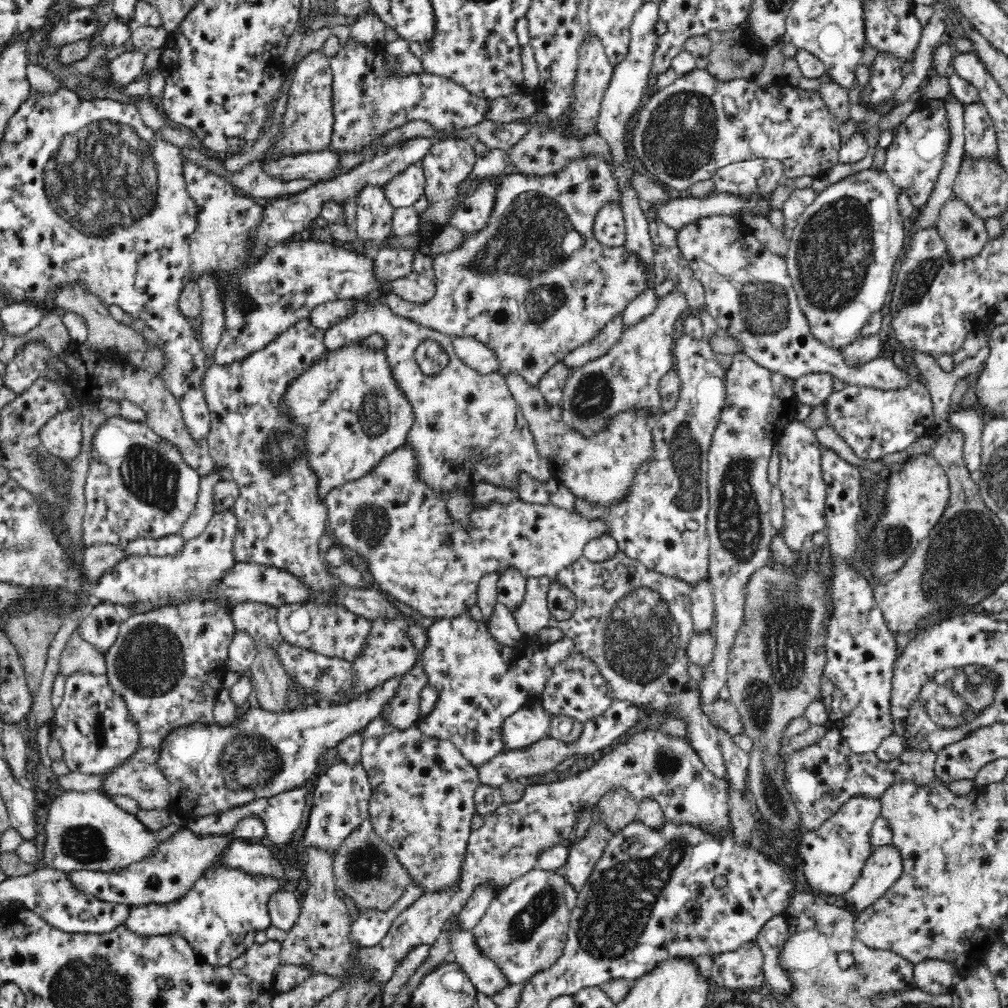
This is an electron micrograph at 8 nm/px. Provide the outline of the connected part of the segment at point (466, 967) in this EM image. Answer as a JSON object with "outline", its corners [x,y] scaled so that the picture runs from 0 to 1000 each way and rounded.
{"outline":[[[453,910],[448,927],[447,949],[457,958],[473,983],[490,988],[506,978],[506,972],[494,956],[475,945],[469,935],[468,926],[457,923],[453,917]]]}

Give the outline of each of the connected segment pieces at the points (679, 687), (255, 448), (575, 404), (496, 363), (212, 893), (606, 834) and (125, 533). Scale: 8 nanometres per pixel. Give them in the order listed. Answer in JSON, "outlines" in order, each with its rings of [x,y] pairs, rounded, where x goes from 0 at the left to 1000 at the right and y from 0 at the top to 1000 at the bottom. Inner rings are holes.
{"outlines":[[[[617,548],[605,556],[595,558],[587,558],[577,551],[571,558],[558,564],[552,573],[569,589],[571,603],[566,613],[556,616],[546,609],[542,597],[546,573],[524,573],[520,599],[509,608],[516,626],[528,630],[540,622],[554,623],[561,632],[569,636],[569,647],[581,646],[592,657],[596,668],[611,686],[611,692],[632,696],[632,699],[643,707],[650,705],[651,708],[659,710],[680,712],[685,719],[682,729],[699,762],[708,767],[710,772],[720,774],[720,757],[715,739],[715,732],[719,727],[713,721],[704,718],[701,710],[695,707],[693,678],[687,675],[682,667],[682,641],[688,631],[685,592],[687,582],[677,575],[659,572],[658,569],[643,564],[639,559]]],[[[307,316],[299,317],[238,359],[230,359],[226,363],[212,360],[203,370],[200,382],[209,409],[209,427],[204,437],[207,451],[213,465],[228,466],[230,476],[238,483],[237,494],[228,506],[235,516],[229,546],[231,555],[234,559],[281,565],[305,583],[307,593],[304,597],[312,601],[336,601],[335,583],[341,583],[342,579],[335,568],[327,569],[326,561],[321,559],[319,548],[315,545],[325,511],[315,467],[308,462],[305,429],[290,408],[280,407],[280,398],[287,384],[310,363],[325,354],[327,347],[322,341],[322,329],[319,325],[313,325]]],[[[673,287],[666,288],[653,296],[651,308],[643,315],[637,315],[631,323],[625,323],[617,329],[617,335],[603,352],[580,363],[570,364],[557,399],[561,419],[570,427],[585,432],[598,425],[602,416],[614,408],[637,405],[649,409],[651,415],[657,412],[654,379],[667,367],[670,359],[667,333],[669,326],[674,323],[675,315],[684,307],[681,291]]],[[[450,332],[447,337],[452,352],[469,367],[480,373],[498,368],[494,351],[477,337],[468,332]]],[[[240,861],[204,863],[180,893],[166,897],[131,899],[122,918],[133,927],[181,926],[195,946],[210,957],[226,957],[250,938],[254,925],[269,917],[266,891],[278,881],[277,872],[247,867]]],[[[589,816],[584,822],[581,832],[570,833],[565,841],[564,855],[557,863],[563,876],[569,880],[571,886],[579,881],[583,871],[587,868],[593,853],[597,850],[603,833],[609,827],[605,826],[597,816]]],[[[109,414],[93,431],[89,445],[90,456],[83,484],[85,508],[81,519],[84,542],[95,539],[123,542],[136,534],[161,534],[179,529],[194,504],[200,471],[184,457],[184,451],[175,441],[161,436],[145,420]]]]}

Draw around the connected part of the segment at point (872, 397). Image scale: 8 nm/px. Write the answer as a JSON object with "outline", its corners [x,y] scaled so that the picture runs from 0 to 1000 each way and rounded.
{"outline":[[[902,373],[903,379],[889,387],[874,387],[863,383],[841,382],[827,389],[818,399],[821,419],[841,438],[853,454],[871,456],[879,450],[895,448],[913,435],[931,433],[927,398],[912,373]]]}

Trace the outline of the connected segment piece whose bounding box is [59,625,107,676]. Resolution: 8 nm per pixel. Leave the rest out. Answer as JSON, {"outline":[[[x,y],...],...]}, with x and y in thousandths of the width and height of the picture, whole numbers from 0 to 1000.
{"outline":[[[79,620],[70,629],[59,657],[59,667],[63,671],[74,665],[89,666],[93,669],[106,667],[104,649],[81,632]]]}

